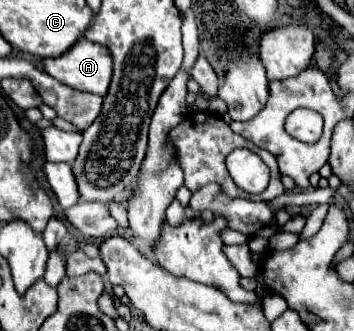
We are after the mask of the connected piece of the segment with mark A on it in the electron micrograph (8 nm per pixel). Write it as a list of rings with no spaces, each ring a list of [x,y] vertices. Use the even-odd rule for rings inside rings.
[[[81,39],[69,55],[45,59],[43,65],[49,75],[55,75],[55,79],[61,79],[65,85],[101,97],[107,95],[113,75],[113,57],[107,47],[87,39]]]

